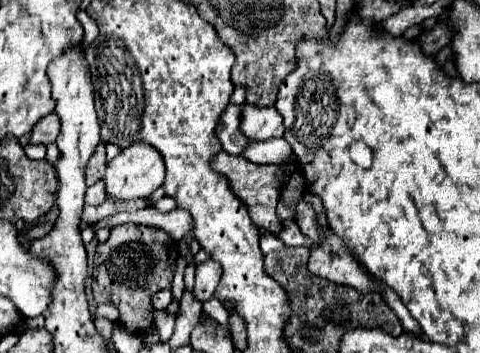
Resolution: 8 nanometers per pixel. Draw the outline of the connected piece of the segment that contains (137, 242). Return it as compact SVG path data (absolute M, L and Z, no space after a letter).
M118 225L110 231L106 243L98 243L94 259L94 299L100 305L114 305L120 313L118 323L128 331L142 335L154 327L152 297L172 287L174 267L178 259L178 243L162 229L144 225Z

